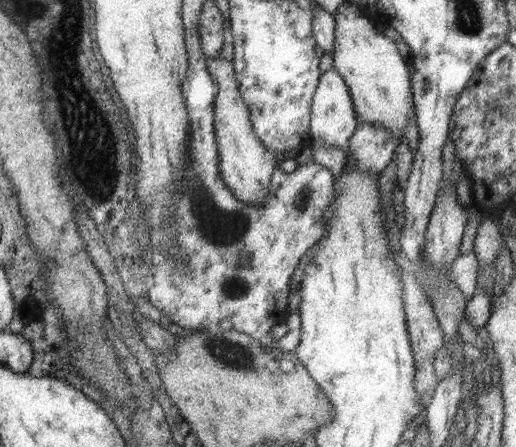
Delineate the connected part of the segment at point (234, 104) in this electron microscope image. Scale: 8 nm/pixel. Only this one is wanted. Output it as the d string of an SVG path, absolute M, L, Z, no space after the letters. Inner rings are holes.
M221 55L209 58L207 67L219 88L216 100L214 100L214 126L221 176L226 187L232 191L232 195L242 203L265 203L272 173L278 164L276 156L254 132L248 105L244 102L238 88L233 62Z

